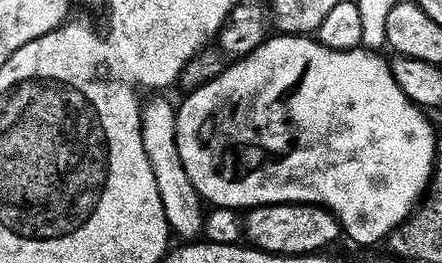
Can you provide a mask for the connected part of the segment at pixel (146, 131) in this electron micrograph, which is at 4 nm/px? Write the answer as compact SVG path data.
M152 98L143 103L140 112L140 135L154 172L154 184L158 184L158 196L162 196L162 212L168 221L168 229L180 240L196 240L204 233L206 206L200 193L190 184L186 168L178 156L176 143L176 106L164 98Z

